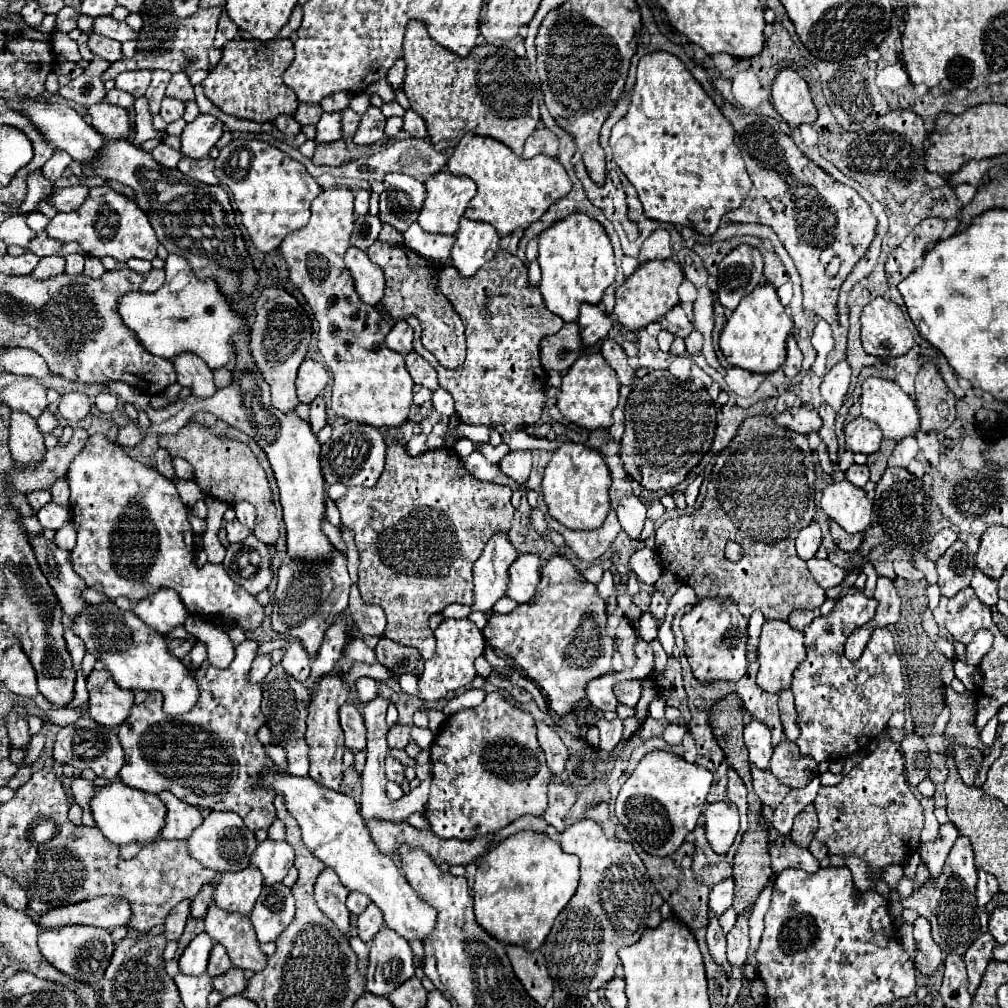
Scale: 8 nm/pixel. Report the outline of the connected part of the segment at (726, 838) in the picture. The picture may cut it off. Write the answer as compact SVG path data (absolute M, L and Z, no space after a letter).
M732 802L710 804L704 814L704 828L712 850L718 850L718 854L726 854L738 834L736 804Z

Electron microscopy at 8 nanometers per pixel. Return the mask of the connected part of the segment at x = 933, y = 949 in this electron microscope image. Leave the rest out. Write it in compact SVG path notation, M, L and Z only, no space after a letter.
M916 918L914 926L914 940L916 940L916 958L914 958L914 966L916 970L920 970L922 974L934 974L934 970L938 968L938 964L942 962L942 950L940 946L936 946L936 942L932 940L932 932L930 932L930 924L924 918Z

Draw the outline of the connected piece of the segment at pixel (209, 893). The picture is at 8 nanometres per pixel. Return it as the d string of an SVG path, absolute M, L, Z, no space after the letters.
M208 882L208 884L204 884L200 888L200 892L196 894L196 898L192 900L192 910L190 910L192 918L202 918L206 914L208 906L212 904L212 896L214 896L214 884Z

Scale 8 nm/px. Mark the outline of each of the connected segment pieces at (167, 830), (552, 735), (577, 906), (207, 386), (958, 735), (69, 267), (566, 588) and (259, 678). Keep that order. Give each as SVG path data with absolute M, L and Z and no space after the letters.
M160 792L160 798L164 800L164 804L168 808L162 838L166 838L166 840L184 840L204 820L202 812L196 806L186 804L184 800L176 798L172 792Z
M538 722L536 728L538 728L538 742L546 754L548 768L554 772L554 776L560 776L566 770L568 750L560 740L560 736L550 726L546 726L544 722Z
M578 820L568 826L560 834L560 846L568 854L576 854L580 858L580 884L568 906L558 914L554 926L542 944L542 954L546 958L548 972L558 990L568 990L580 996L586 996L590 990L602 988L608 980L614 978L616 968L620 966L618 950L620 946L634 944L640 934L646 930L646 920L652 910L652 882L646 874L646 866L640 856L634 852L632 844L622 842L618 838L606 838L600 824L594 820Z
M184 352L180 356L176 356L172 360L174 364L174 370L176 370L176 382L180 386L188 386L192 388L192 394L194 396L212 396L216 392L216 386L212 382L212 370L208 368L208 364L192 354L192 352Z
M946 686L944 700L952 714L945 731L948 739L953 739L952 741L956 743L966 740L967 746L979 749L983 755L989 755L990 749L981 743L974 724L974 714L976 714L974 692L958 694L956 690L952 690L952 686Z
M84 254L66 256L66 274L80 274L84 268Z
M554 554L544 562L534 600L518 604L510 614L492 614L482 634L492 648L500 648L524 676L528 676L538 688L542 688L550 708L558 716L566 716L574 710L576 702L584 698L584 690L590 680L614 672L614 638L606 634L606 602L598 594L596 584L584 580L584 576L572 566L572 562L560 554Z
M266 654L266 656L256 656L254 662L252 662L252 670L250 670L250 674L248 674L248 682L250 682L250 684L260 684L260 682L264 682L264 678L266 678L266 674L268 674L270 668L272 668L272 664L270 664L270 654Z

